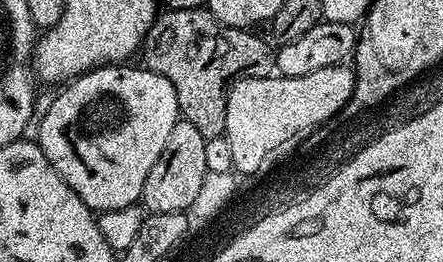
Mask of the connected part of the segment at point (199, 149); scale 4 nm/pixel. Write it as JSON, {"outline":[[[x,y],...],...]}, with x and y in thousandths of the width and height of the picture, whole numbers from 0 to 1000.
{"outline":[[[404,450],[388,492],[375,580],[334,660],[325,691],[318,779],[332,809],[341,813],[406,813],[422,809],[451,737],[451,714],[470,660],[465,630],[465,534],[433,469]]]}

